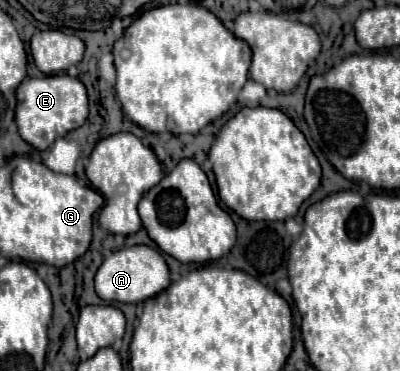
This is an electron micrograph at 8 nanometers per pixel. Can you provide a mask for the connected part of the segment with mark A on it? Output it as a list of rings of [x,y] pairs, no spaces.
[[[133,245],[119,251],[113,251],[95,275],[95,291],[105,301],[121,303],[141,303],[169,285],[169,267],[161,253],[149,245]]]

